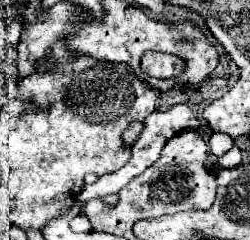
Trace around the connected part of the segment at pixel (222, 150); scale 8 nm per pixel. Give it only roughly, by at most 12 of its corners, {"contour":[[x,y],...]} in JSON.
{"contour":[[212,134],[210,150],[224,156],[234,142],[228,134]]}

